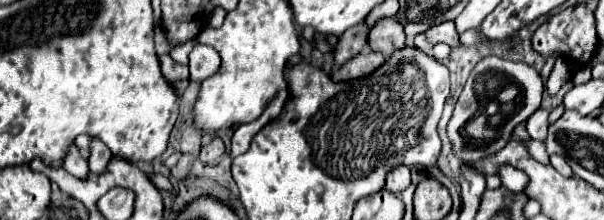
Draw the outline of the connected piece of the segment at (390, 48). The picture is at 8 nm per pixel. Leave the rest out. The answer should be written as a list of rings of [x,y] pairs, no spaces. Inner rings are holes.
[[[380,18],[368,34],[370,48],[374,52],[386,54],[386,56],[390,56],[394,50],[402,48],[404,42],[406,42],[406,36],[404,36],[402,24],[396,18]]]

